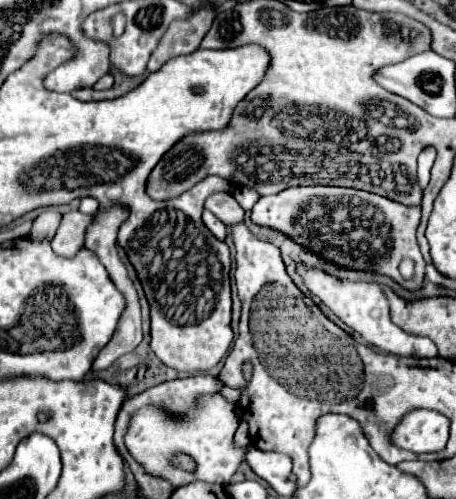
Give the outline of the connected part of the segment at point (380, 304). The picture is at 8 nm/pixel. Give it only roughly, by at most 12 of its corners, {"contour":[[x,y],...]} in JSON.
{"contour":[[297,262],[309,292],[367,344],[437,356],[431,338],[393,326],[377,282]]}

